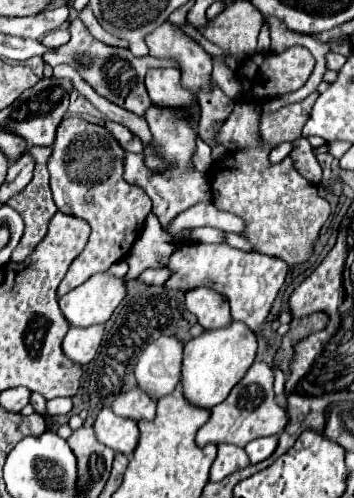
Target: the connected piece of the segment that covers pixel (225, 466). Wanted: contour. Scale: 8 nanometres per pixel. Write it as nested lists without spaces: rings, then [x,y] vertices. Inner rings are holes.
[[[220,444],[218,446],[218,458],[216,458],[216,462],[212,464],[212,470],[210,470],[210,480],[220,482],[228,474],[242,470],[248,464],[250,464],[250,458],[244,452],[244,448],[238,448],[234,444]]]

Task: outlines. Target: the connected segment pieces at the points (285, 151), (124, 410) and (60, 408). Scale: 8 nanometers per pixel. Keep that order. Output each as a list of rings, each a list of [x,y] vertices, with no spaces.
[[[284,142],[284,144],[276,146],[276,148],[270,152],[270,162],[280,162],[280,160],[284,160],[292,150],[294,150],[294,142]]]
[[[138,386],[130,388],[130,392],[122,392],[114,402],[112,410],[120,416],[132,418],[132,420],[152,420],[156,416],[156,402],[150,398],[144,390],[138,390]]]
[[[54,398],[48,400],[48,414],[50,416],[64,416],[72,410],[72,400],[70,398]]]

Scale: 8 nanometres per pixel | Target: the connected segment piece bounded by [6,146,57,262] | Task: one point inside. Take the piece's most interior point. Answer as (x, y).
(36, 197)

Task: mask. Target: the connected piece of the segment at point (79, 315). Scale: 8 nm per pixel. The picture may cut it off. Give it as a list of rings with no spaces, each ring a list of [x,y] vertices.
[[[98,272],[68,292],[60,300],[60,308],[72,326],[104,324],[110,320],[124,296],[126,284],[122,278],[116,278],[110,272]]]

